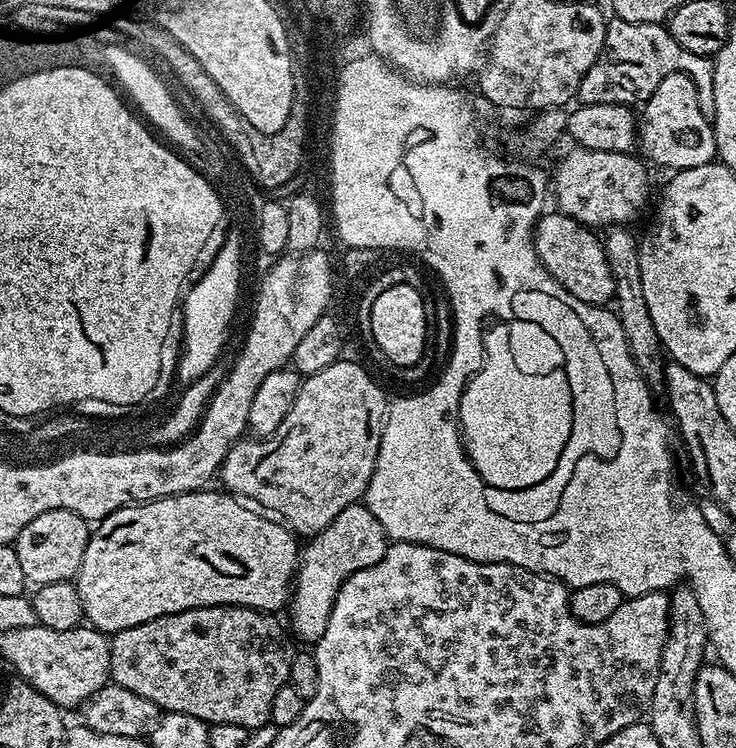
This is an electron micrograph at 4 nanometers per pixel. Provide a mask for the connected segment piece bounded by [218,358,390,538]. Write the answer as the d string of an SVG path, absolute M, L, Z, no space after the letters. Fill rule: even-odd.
M347 358L335 360L326 366L326 370L303 377L290 414L282 418L282 426L278 426L274 434L252 440L241 438L233 446L220 467L219 479L224 479L223 487L229 493L275 514L291 527L297 537L317 536L330 526L330 522L334 522L334 518L338 518L338 514L342 514L342 510L346 510L346 506L363 497L374 474L389 403L389 397L384 397L383 390L372 381L371 374L362 365Z

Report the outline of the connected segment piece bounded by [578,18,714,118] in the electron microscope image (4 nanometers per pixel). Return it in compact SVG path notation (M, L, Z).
M619 18L608 20L608 29L604 39L604 49L602 54L590 66L586 72L586 78L582 78L582 86L578 93L580 104L627 104L629 106L643 105L645 100L658 90L658 82L662 82L664 76L669 76L675 72L685 72L690 79L696 83L698 90L698 102L702 106L702 114L710 118L714 114L714 63L707 56L699 56L693 52L688 52L669 34L667 27L663 23L659 24L639 24L638 22L626 22Z

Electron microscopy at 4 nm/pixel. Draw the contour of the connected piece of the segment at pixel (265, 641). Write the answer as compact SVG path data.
M223 604L222 606L206 606L205 608L182 610L174 614L166 614L162 618L154 618L150 622L142 622L138 626L130 626L111 637L111 683L122 686L126 690L134 690L134 694L142 694L142 698L150 698L150 702L154 702L164 712L190 714L194 718L203 720L207 725L217 724L218 722L234 722L237 726L246 726L249 730L260 728L270 721L270 705L274 703L274 694L278 694L278 690L282 690L282 686L288 683L288 675L290 674L290 666L294 655L293 641L290 639L289 633L286 628L286 633L284 633L283 626L276 619L275 615L260 612L256 608L243 608L237 604Z

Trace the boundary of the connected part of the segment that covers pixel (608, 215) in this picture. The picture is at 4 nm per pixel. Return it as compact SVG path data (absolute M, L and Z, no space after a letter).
M576 146L560 160L556 177L551 177L550 188L556 191L555 207L574 218L585 228L607 230L613 226L632 226L644 212L648 204L648 172L643 159L635 160L635 155L627 152L607 152L606 150L586 150Z

